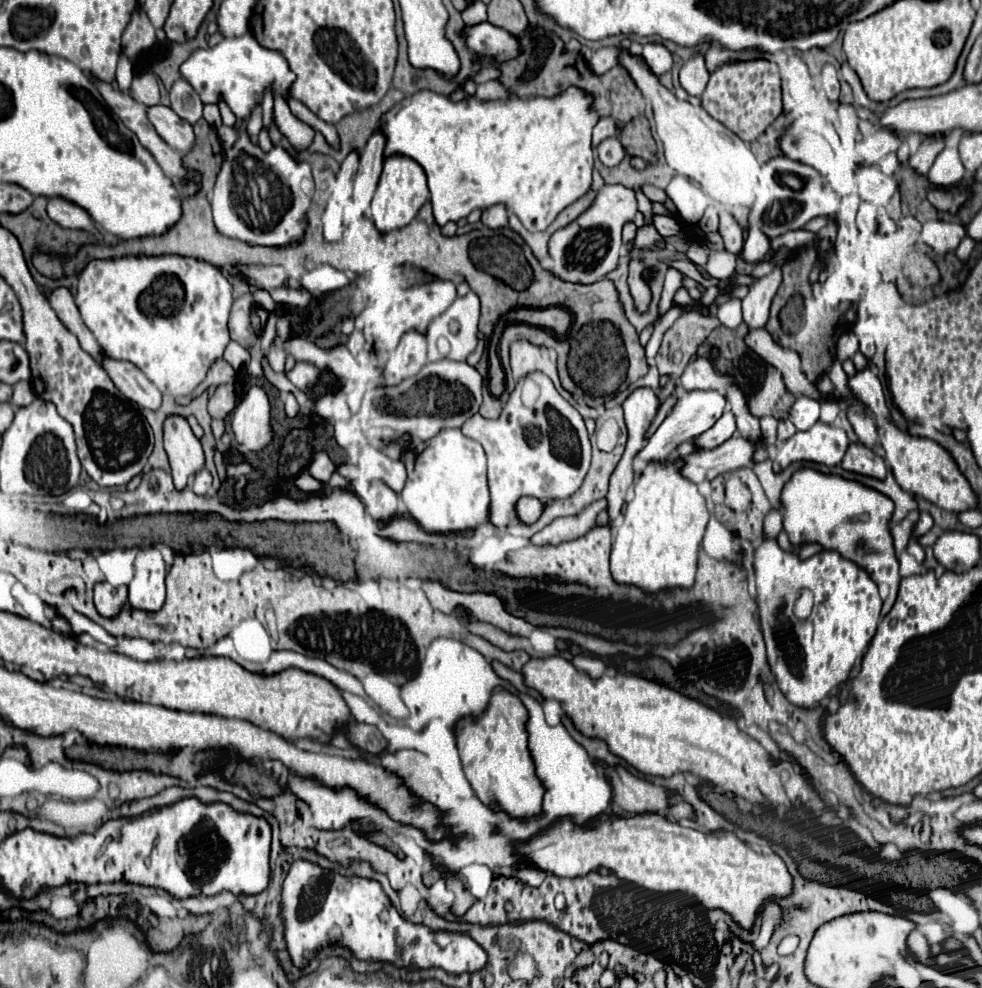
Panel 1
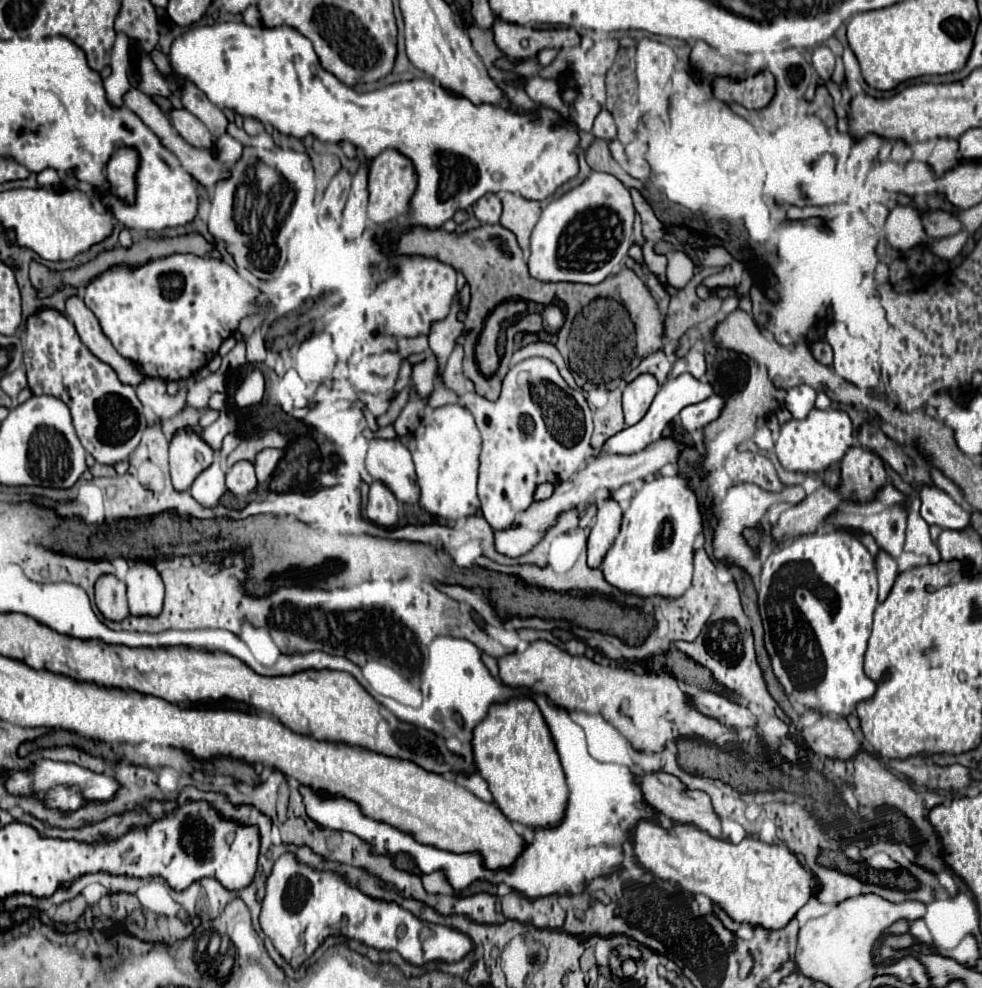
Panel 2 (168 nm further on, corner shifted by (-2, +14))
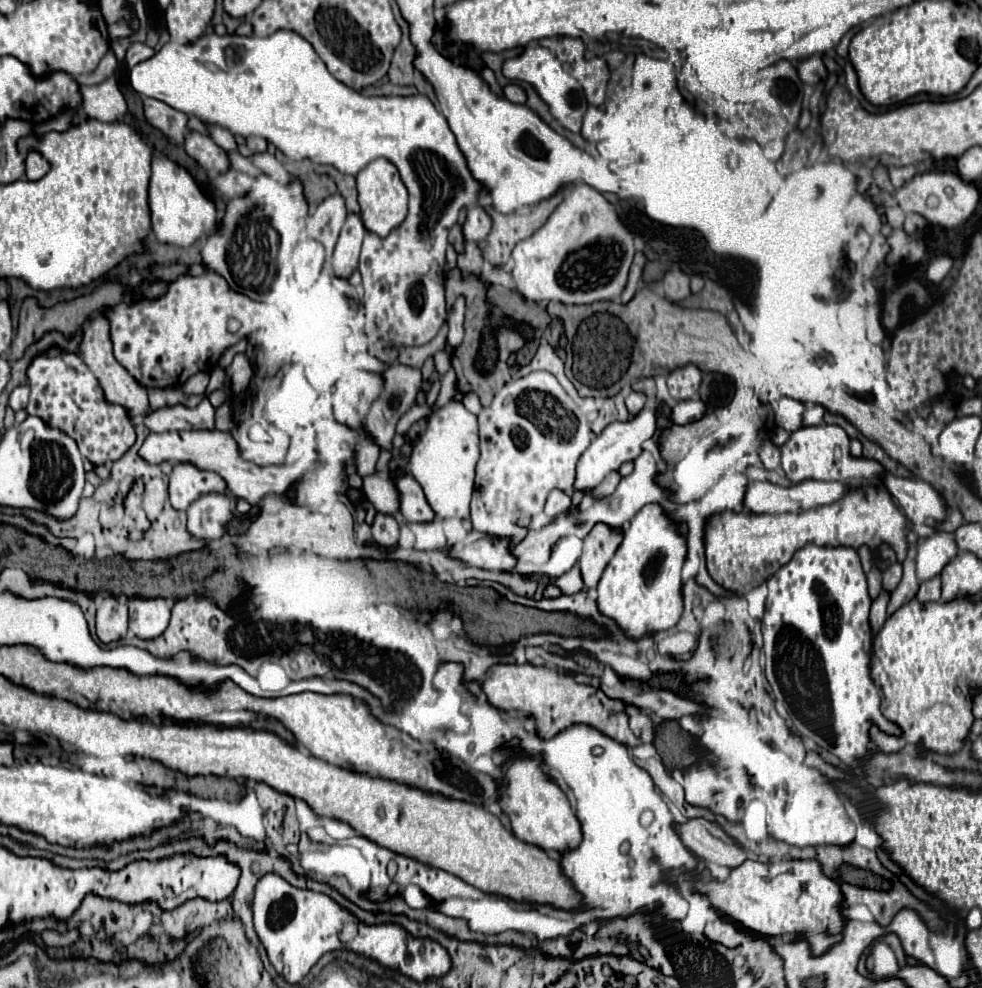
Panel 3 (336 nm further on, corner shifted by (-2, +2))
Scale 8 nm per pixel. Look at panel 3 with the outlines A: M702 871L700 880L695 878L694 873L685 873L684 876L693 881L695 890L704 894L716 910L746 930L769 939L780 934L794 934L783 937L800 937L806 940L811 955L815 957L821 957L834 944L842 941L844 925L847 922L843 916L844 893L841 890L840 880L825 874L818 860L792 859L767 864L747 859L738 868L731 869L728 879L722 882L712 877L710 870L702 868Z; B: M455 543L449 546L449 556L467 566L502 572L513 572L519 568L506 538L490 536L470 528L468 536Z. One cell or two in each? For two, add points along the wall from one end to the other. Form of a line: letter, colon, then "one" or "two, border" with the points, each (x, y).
A: one
B: one

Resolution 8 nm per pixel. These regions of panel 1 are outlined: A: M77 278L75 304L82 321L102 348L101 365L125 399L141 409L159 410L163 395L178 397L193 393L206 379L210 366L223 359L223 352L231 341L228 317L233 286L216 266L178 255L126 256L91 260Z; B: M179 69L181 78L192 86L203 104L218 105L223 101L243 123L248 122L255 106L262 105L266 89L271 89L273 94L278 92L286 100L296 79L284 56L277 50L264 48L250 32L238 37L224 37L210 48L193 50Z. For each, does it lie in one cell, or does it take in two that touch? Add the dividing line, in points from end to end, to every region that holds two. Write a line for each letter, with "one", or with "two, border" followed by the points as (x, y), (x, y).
A: two, border (103, 355), (113, 359), (130, 361), (163, 394)
B: one

